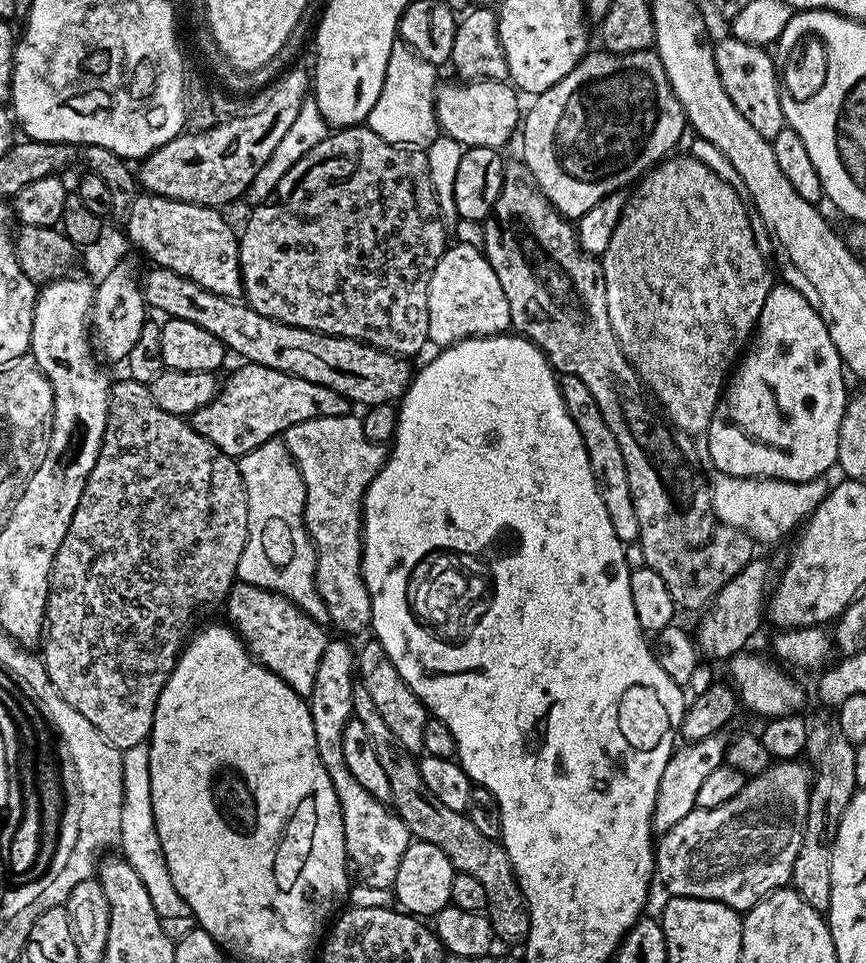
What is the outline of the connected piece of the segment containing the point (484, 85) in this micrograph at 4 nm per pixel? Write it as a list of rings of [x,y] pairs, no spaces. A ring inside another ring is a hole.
[[[470,80],[467,82],[455,82],[456,84],[441,83],[436,90],[436,122],[439,131],[443,135],[454,138],[459,144],[464,145],[465,148],[495,148],[497,150],[503,149],[503,144],[511,138],[512,135],[517,135],[518,129],[522,124],[522,107],[520,108],[521,97],[518,95],[517,89],[511,83],[502,80]]]

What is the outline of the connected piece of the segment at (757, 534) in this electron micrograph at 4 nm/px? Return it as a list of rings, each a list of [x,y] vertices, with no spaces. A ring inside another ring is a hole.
[[[715,470],[709,471],[706,479],[708,487],[712,489],[712,509],[715,510],[716,517],[747,532],[753,541],[760,543],[761,540],[764,544],[782,539],[792,527],[795,529],[801,522],[807,521],[813,510],[824,501],[830,487],[829,481],[824,478],[794,484],[791,480],[731,476]]]

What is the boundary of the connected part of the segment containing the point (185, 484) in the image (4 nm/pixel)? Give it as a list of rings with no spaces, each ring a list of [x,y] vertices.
[[[121,378],[117,384],[115,381],[110,388],[108,421],[98,462],[94,462],[94,470],[90,470],[90,478],[78,502],[78,510],[74,510],[70,530],[66,530],[66,538],[62,538],[62,546],[58,546],[58,554],[54,558],[48,583],[48,601],[42,637],[42,649],[44,648],[42,659],[54,690],[58,690],[58,694],[66,702],[70,702],[70,706],[74,706],[74,709],[87,718],[91,725],[96,726],[101,735],[115,748],[125,750],[143,744],[151,737],[156,703],[193,631],[192,619],[195,618],[196,612],[202,611],[207,604],[220,606],[228,599],[228,593],[237,583],[238,558],[242,558],[247,537],[248,503],[239,463],[222,450],[218,450],[218,446],[202,438],[202,434],[194,431],[185,417],[175,416],[158,407],[153,402],[152,395],[148,393],[148,385],[127,378]]]

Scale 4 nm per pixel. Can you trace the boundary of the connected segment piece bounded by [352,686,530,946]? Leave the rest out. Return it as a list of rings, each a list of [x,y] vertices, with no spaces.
[[[363,686],[352,691],[352,715],[355,720],[366,726],[366,734],[374,741],[374,751],[378,754],[378,766],[386,774],[390,782],[390,804],[402,822],[406,822],[409,832],[415,839],[430,842],[430,846],[438,846],[446,858],[450,858],[452,867],[462,874],[471,874],[486,889],[486,915],[492,927],[493,937],[504,944],[523,945],[528,938],[530,918],[524,902],[524,895],[516,881],[510,858],[506,854],[503,843],[494,838],[486,838],[478,826],[470,822],[467,814],[450,810],[441,800],[434,798],[430,786],[422,782],[419,759],[386,726],[382,714],[374,706],[370,693]]]

